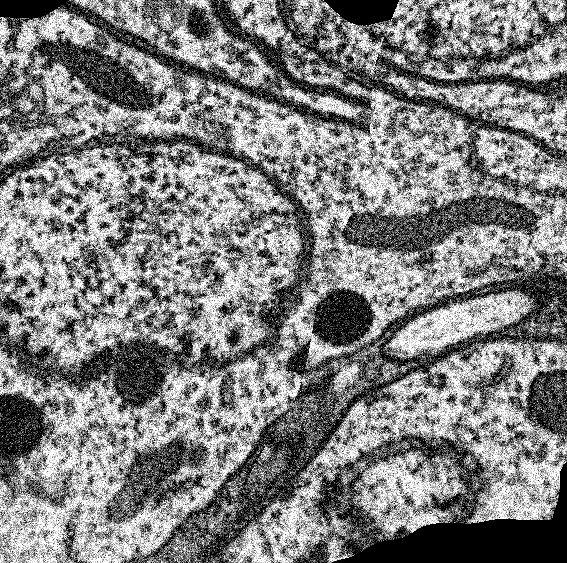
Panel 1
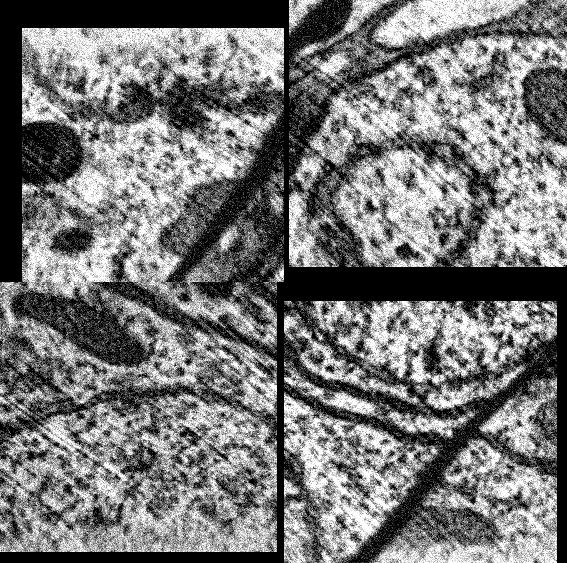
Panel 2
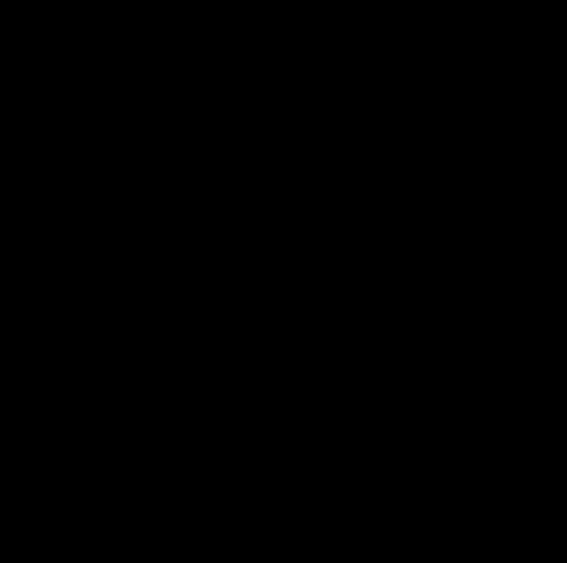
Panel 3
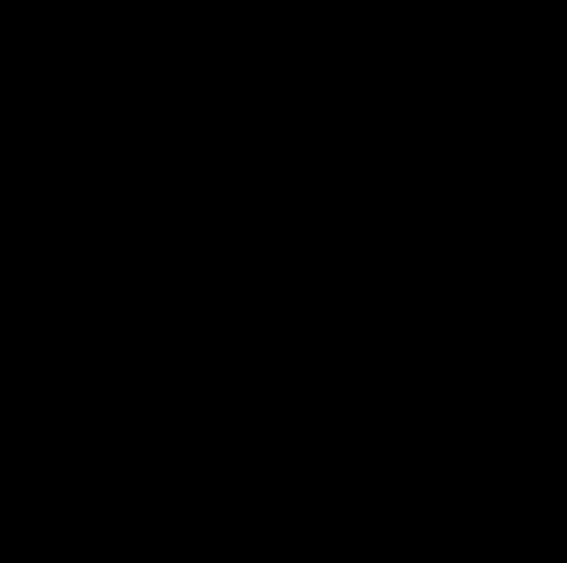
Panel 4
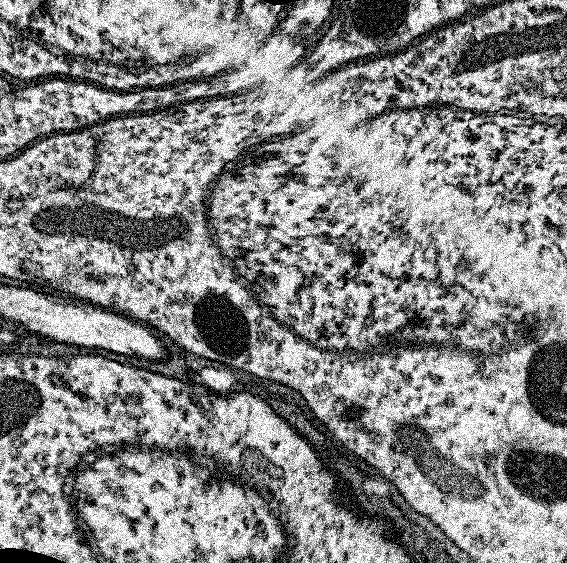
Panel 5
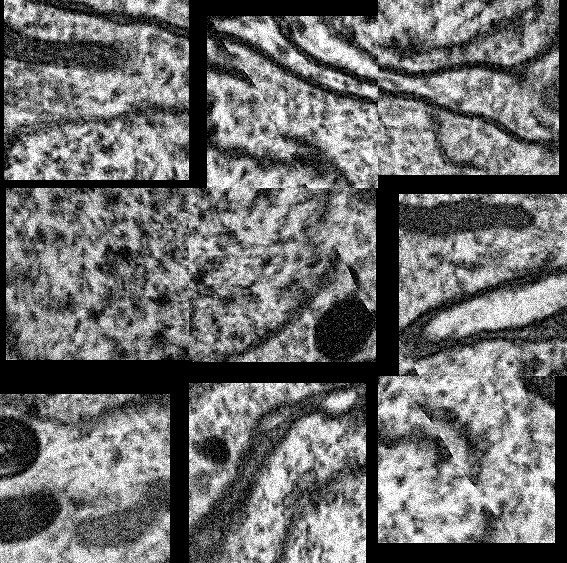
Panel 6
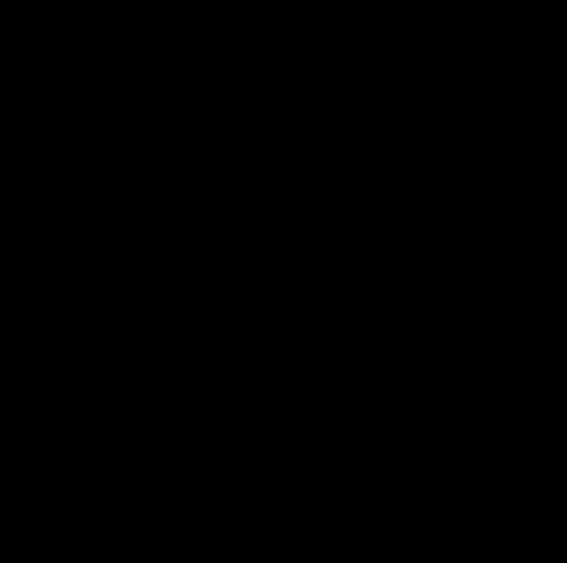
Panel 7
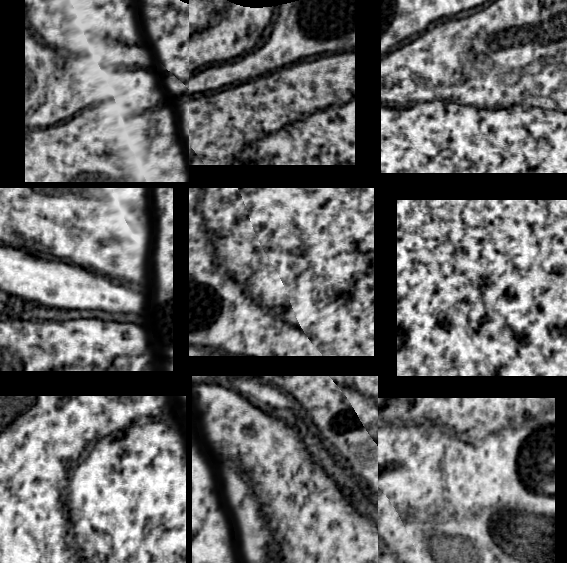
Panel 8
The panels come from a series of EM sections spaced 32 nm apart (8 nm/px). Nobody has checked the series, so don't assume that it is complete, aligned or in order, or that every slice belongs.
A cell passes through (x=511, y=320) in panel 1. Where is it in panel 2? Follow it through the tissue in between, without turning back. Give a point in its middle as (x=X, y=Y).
(x=416, y=22)

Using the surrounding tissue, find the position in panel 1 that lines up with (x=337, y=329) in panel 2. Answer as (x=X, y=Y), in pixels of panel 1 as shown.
(x=319, y=31)

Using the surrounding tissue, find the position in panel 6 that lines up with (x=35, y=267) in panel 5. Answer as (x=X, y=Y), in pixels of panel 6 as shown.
(x=537, y=259)

